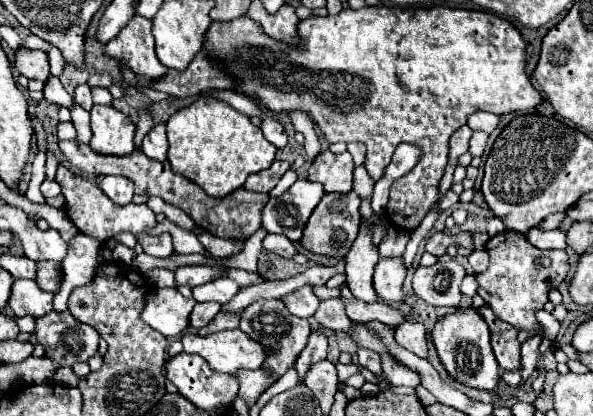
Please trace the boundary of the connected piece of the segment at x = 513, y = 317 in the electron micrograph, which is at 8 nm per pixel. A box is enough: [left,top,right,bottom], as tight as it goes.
[475,231,569,329]

